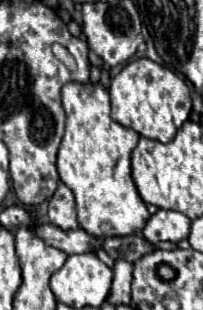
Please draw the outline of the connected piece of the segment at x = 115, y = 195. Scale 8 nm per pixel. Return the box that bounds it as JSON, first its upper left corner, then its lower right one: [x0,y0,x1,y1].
[58,82,150,238]

